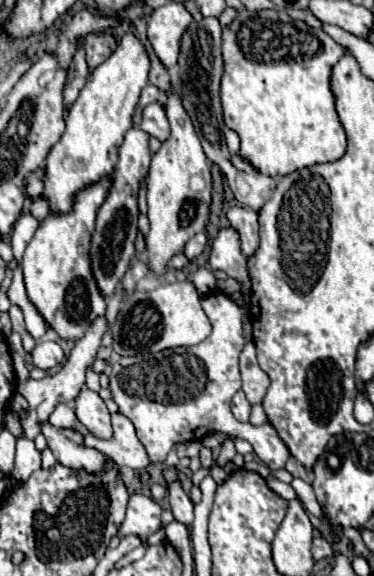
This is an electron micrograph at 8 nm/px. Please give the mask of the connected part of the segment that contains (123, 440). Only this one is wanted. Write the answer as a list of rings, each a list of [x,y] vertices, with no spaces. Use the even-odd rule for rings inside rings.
[[[111,413],[113,423],[113,439],[101,440],[93,435],[85,436],[84,443],[103,451],[109,459],[113,459],[119,467],[131,467],[135,471],[145,469],[151,461],[147,459],[145,447],[139,443],[133,423],[123,413]]]

